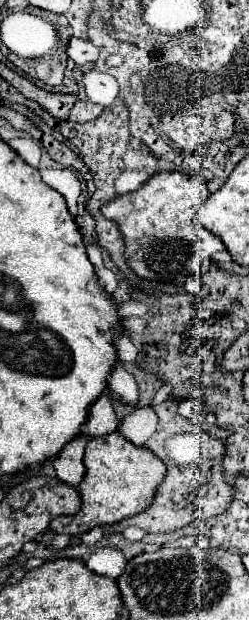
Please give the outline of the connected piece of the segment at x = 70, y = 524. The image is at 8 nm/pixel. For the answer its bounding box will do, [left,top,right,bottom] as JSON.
[50,431,166,537]

